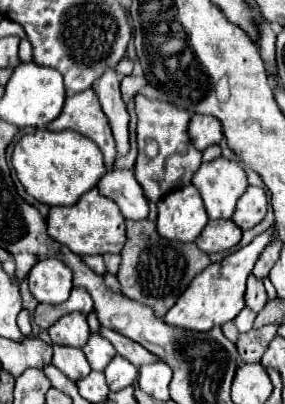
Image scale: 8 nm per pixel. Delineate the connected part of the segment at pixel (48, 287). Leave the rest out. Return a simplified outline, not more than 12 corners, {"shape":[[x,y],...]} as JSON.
{"shape":[[60,259],[38,261],[28,287],[38,303],[60,305],[72,271]]}

